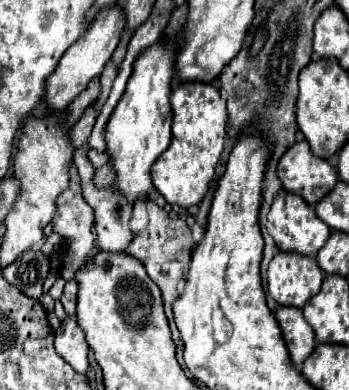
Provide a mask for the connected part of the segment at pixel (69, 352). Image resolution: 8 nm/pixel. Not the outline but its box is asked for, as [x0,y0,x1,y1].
[54,316,88,374]

